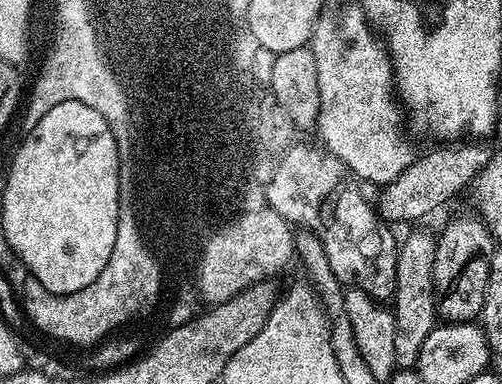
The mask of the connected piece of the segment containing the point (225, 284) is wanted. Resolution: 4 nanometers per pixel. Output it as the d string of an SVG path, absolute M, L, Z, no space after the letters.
M268 207L253 210L251 219L247 218L238 218L232 228L226 228L216 237L209 245L205 262L197 267L197 293L209 305L227 302L247 287L272 278L289 260L294 260L295 233L289 222Z

